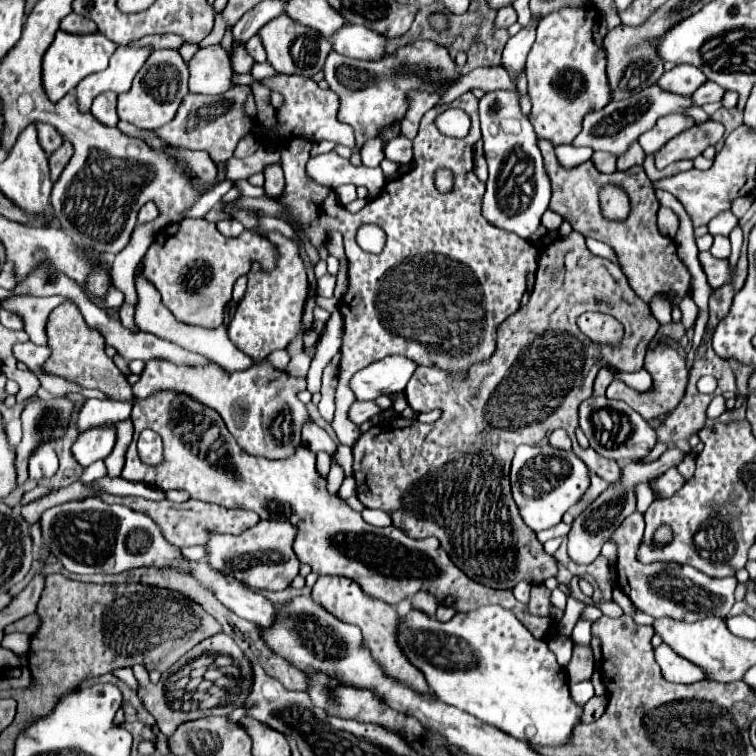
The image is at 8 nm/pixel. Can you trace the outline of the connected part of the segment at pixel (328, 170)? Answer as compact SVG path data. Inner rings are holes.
M335 152L313 156L307 162L307 176L321 186L329 186L331 190L343 184L367 186L371 198L375 198L385 185L380 167L353 166L349 160L341 158Z

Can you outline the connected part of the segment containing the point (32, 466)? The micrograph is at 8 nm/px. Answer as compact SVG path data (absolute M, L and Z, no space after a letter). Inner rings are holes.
M41 442L41 446L37 446L37 450L33 450L33 454L29 456L29 478L31 480L51 478L57 468L59 462L51 442Z

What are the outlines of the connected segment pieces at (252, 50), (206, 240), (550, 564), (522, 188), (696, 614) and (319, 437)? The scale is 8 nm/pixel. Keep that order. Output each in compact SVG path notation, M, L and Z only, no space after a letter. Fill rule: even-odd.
M255 34L251 38L251 44L247 44L247 52L257 60L257 62L267 62L267 56L265 56L265 50L263 50L263 44L261 44L261 38Z
M185 218L159 230L157 240L153 240L145 254L145 278L155 284L163 304L179 322L191 326L221 326L233 284L249 272L253 260L259 260L263 270L271 270L277 260L275 248L261 234L245 230L237 238L227 238L205 218Z
M573 232L569 238L555 240L539 256L539 268L535 274L535 288L531 300L525 308L517 310L507 318L505 324L497 328L495 354L477 366L469 366L463 378L452 378L437 366L419 366L405 388L409 406L417 413L427 410L441 410L441 418L435 424L421 424L419 420L391 418L381 424L371 426L353 446L355 468L353 476L357 480L357 498L365 508L381 508L393 516L393 526L409 534L411 538L435 536L441 548L449 554L453 564L463 570L475 582L513 590L521 580L529 584L543 584L547 578L557 574L557 560L543 550L535 532L523 522L517 504L511 496L509 468L513 454L519 444L543 446L547 436L555 428L565 428L573 440L573 452L589 466L591 472L607 482L619 480L619 464L603 458L593 448L581 448L575 438L577 428L577 408L591 396L593 380L601 368L613 364L621 372L637 372L643 366L645 350L651 338L659 330L659 322L653 318L649 306L637 298L637 294L627 284L621 268L607 258L595 256L585 246L585 238ZM587 312L603 312L621 320L625 334L617 346L593 344L577 326L577 318ZM441 422L451 422L447 432L441 432Z
M489 92L479 102L481 130L485 142L485 158L489 164L487 192L483 196L483 216L497 228L519 236L531 236L541 214L549 206L551 182L537 148L537 134L527 116L521 114L515 92Z
M633 512L611 536L619 544L619 556L617 556L619 588L631 598L631 602L653 618L669 616L685 622L695 622L707 616L725 618L735 604L735 586L739 584L737 578L711 578L683 564L667 564L667 562L641 564L635 558L635 552L643 538L643 528L645 528L643 514Z
M305 424L303 428L303 444L311 450L311 452L327 452L333 454L337 450L337 442L317 424Z

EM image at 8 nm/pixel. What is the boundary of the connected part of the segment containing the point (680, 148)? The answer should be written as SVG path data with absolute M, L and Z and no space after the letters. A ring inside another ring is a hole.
M715 120L693 126L681 132L679 136L671 138L665 146L661 146L661 150L655 154L655 166L665 168L671 162L677 162L683 158L693 160L695 156L703 154L707 146L715 146L723 138L723 132L725 132L723 124Z

